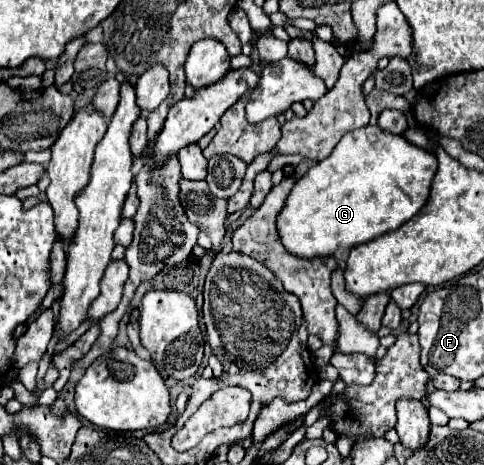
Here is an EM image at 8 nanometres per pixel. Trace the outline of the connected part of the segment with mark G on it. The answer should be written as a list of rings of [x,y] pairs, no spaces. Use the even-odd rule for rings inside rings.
[[[370,124],[360,130],[352,130],[344,134],[344,138],[328,158],[312,166],[308,174],[304,174],[294,184],[286,206],[278,216],[278,232],[282,236],[282,244],[288,252],[302,258],[332,256],[338,250],[348,250],[386,232],[392,232],[408,222],[428,202],[436,170],[436,156],[424,148],[410,144],[404,136],[384,132],[382,128]]]

